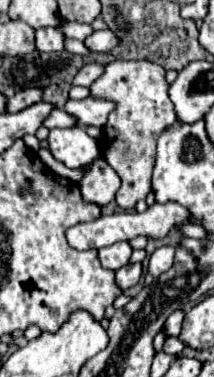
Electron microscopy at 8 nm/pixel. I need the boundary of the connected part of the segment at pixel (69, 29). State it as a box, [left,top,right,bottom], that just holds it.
[61,23,93,41]

